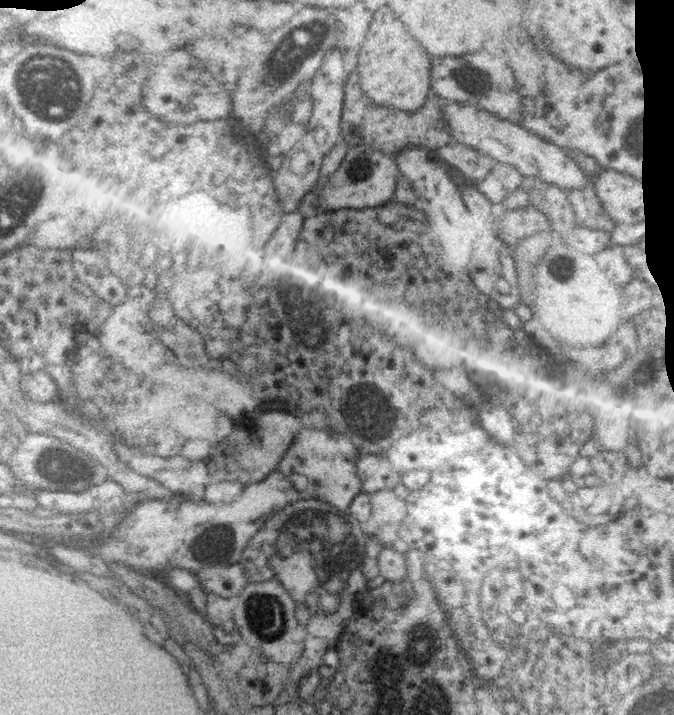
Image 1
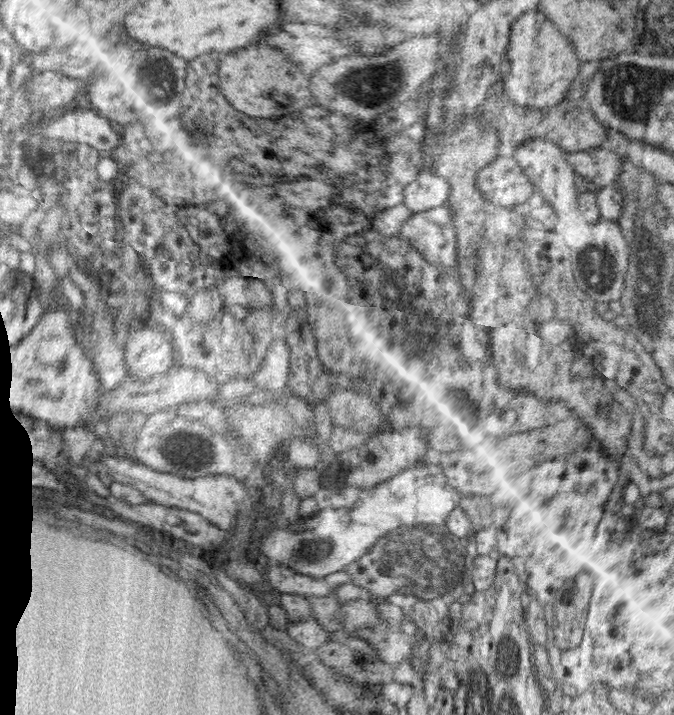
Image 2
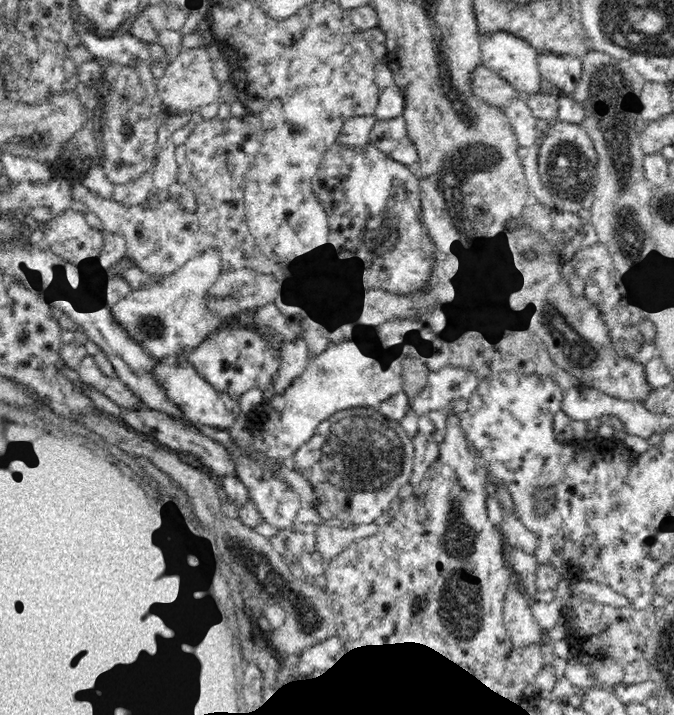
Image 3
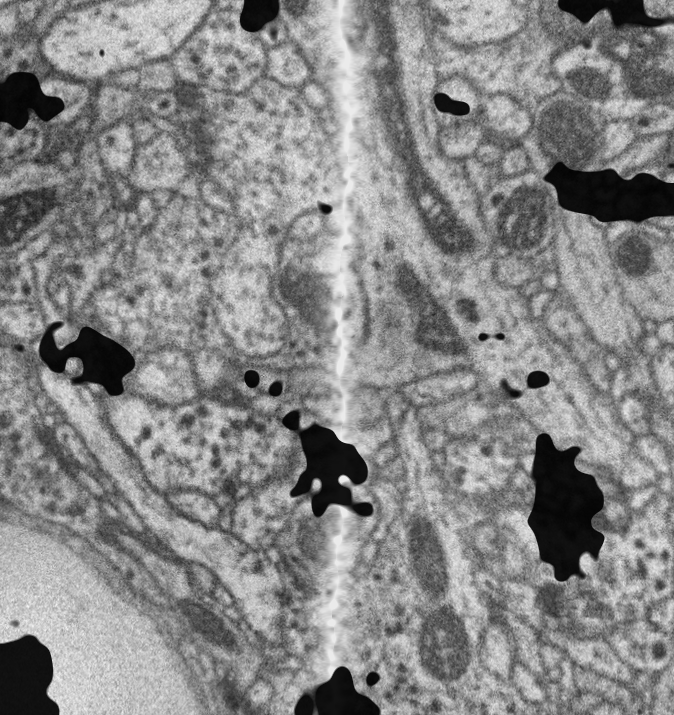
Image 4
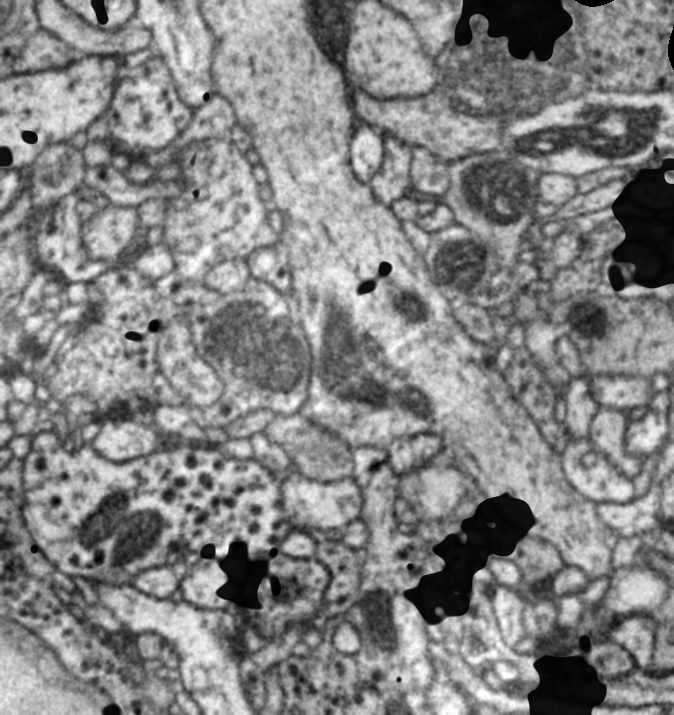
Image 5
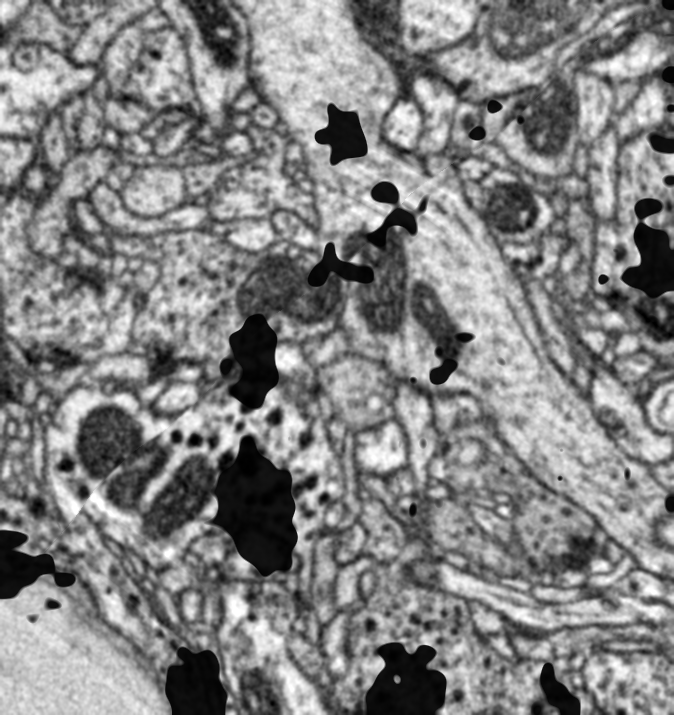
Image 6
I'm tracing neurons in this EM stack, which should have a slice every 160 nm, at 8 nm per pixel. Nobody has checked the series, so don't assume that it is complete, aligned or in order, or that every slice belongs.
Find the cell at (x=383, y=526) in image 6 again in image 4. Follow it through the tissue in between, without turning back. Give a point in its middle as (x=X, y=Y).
(x=389, y=497)

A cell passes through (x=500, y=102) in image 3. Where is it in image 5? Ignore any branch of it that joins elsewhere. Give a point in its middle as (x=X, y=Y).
(x=389, y=186)

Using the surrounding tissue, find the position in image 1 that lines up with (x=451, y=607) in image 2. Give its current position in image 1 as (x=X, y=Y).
(x=346, y=597)

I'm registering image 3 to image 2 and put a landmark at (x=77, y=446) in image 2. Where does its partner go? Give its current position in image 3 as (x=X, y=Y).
(x=45, y=315)

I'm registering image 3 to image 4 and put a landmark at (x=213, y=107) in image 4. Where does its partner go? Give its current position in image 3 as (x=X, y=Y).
(x=256, y=24)

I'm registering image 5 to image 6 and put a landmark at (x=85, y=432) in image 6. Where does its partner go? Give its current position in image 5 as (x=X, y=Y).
(x=53, y=468)

